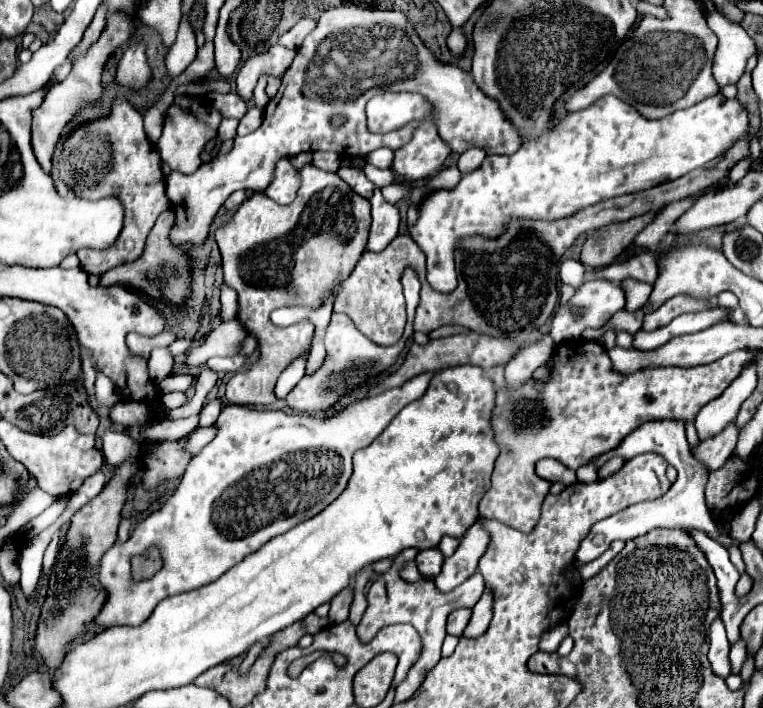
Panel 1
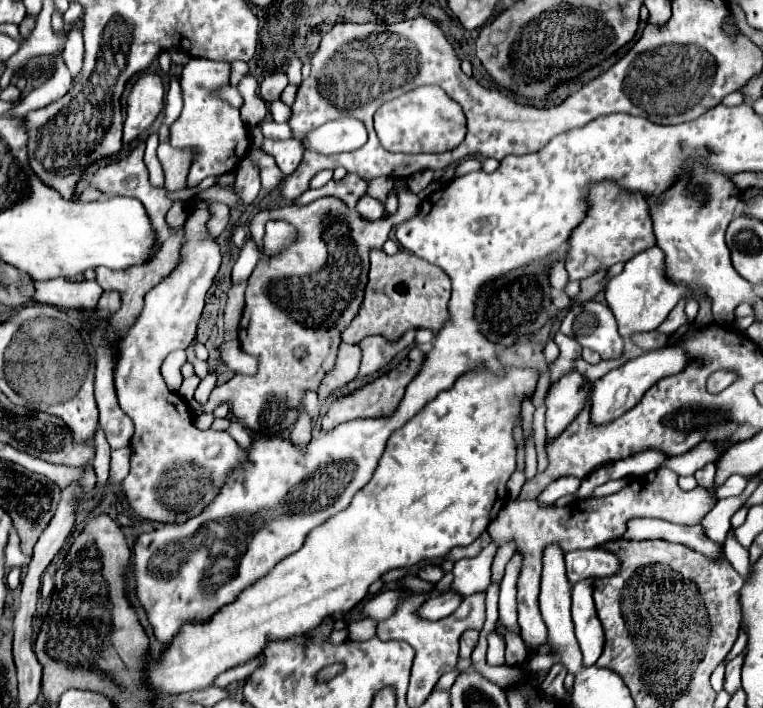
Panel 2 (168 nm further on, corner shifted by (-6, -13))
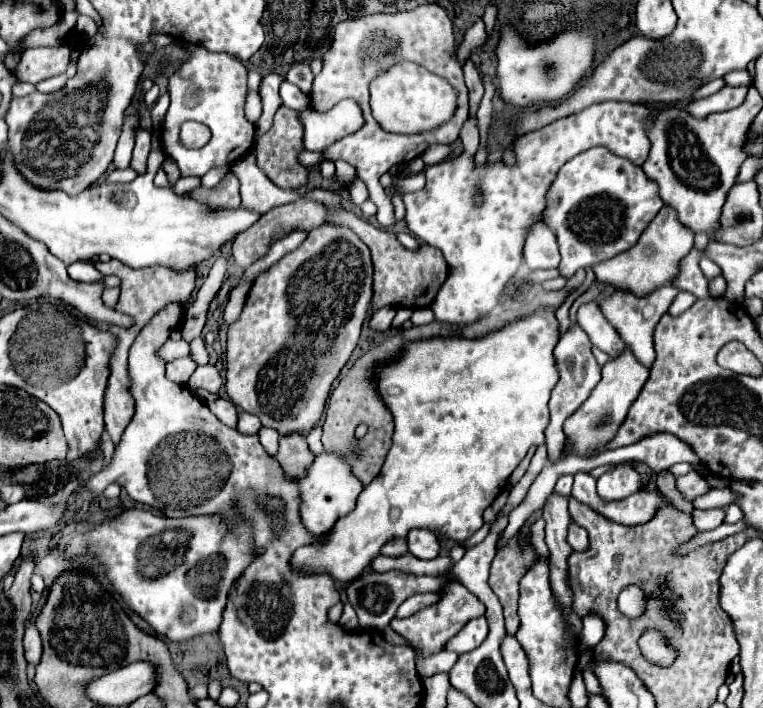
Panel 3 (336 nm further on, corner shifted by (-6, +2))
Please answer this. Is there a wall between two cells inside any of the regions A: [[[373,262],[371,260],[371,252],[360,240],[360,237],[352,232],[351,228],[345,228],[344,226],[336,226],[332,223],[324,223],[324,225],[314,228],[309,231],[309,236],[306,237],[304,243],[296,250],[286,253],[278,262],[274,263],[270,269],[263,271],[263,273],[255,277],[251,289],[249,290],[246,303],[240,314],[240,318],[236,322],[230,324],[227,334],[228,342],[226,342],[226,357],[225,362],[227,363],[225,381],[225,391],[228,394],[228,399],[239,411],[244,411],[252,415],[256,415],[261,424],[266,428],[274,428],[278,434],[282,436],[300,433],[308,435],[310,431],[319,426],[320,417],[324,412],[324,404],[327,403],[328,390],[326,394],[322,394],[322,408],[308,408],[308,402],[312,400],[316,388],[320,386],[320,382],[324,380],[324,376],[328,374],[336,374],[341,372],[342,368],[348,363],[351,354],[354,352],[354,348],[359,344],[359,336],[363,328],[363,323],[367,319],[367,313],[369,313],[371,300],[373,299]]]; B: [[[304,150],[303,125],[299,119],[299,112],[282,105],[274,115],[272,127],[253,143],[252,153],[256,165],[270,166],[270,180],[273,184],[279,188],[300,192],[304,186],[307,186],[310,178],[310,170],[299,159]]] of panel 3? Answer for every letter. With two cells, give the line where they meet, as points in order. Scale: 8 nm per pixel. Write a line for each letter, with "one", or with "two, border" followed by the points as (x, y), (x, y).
A: one
B: one

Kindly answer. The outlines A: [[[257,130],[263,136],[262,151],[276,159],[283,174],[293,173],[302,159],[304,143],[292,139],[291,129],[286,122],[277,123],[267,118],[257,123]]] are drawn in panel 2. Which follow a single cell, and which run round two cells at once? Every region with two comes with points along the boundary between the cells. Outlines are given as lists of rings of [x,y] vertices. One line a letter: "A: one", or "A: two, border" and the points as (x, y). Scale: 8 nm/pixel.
A: two, border (263, 138), (277, 139), (291, 139)

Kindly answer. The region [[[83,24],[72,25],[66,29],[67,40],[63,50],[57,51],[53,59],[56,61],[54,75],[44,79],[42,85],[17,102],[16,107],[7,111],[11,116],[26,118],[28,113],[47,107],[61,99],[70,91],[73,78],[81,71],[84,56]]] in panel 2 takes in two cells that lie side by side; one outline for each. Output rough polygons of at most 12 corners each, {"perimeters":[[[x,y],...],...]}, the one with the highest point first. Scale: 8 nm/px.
{"perimeters":[[[83,24],[66,29],[62,58],[72,78],[81,71]],[[57,51],[54,75],[7,111],[26,118],[70,91],[73,78]]]}

